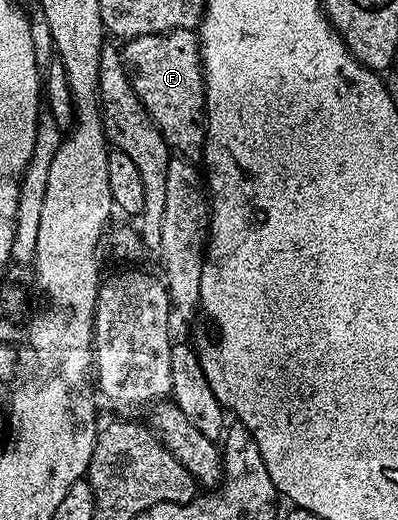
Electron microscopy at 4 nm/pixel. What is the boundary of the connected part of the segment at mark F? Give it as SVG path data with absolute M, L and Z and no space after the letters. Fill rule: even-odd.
M170 30L166 34L129 38L123 43L122 53L130 84L169 147L185 159L199 159L204 148L206 115L204 68L197 35L192 30Z

